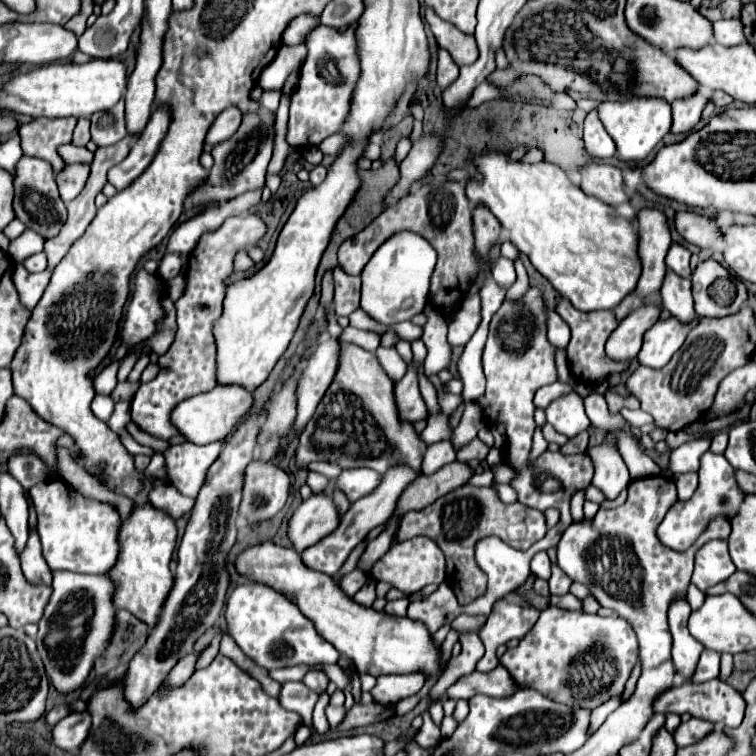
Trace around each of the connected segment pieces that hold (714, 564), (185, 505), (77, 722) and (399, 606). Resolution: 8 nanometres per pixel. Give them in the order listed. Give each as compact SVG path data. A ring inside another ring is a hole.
M712 540L706 546L702 546L696 554L692 584L706 592L710 586L724 582L732 572L736 572L736 566L730 560L728 544L724 540Z
M164 484L164 486L154 486L148 494L148 502L150 506L154 506L156 510L162 510L166 514L170 514L172 520L178 520L182 516L188 516L192 512L194 500L180 496L174 486Z
M74 712L54 726L54 744L62 750L76 754L88 738L92 716L88 712Z
M390 600L384 610L394 616L406 616L406 608L408 608L408 600Z

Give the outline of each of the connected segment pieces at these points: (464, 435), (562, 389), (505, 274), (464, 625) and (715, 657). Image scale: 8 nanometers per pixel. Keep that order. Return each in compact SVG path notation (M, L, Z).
M466 402L466 408L462 412L460 424L454 430L454 438L452 444L454 448L460 448L464 444L468 444L472 438L476 438L478 430L484 426L484 414L482 408L476 402Z
M554 382L554 384L548 384L548 386L542 386L536 396L534 396L534 406L536 408L548 408L548 404L552 404L556 398L560 396L566 396L570 394L574 388L570 384L564 384L564 382Z
M500 258L496 264L494 264L494 280L500 288L510 288L516 280L516 272L514 272L514 264L508 260L508 258Z
M460 614L450 622L450 628L456 630L458 634L462 632L476 632L480 630L480 626L484 626L486 616L470 616L470 614Z
M704 650L702 656L700 656L696 674L694 674L696 676L694 682L712 680L712 678L718 678L718 674L720 674L720 654L710 652L710 650Z

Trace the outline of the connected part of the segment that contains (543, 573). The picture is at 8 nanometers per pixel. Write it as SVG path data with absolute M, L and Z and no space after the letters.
M538 552L538 554L532 558L532 572L534 572L538 578L544 578L544 580L550 578L550 558L548 558L546 552Z

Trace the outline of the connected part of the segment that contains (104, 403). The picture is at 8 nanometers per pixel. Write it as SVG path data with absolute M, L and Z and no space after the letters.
M96 394L96 398L92 400L92 412L94 412L100 420L108 422L112 410L114 410L112 398L110 398L110 396L102 396L102 394Z

